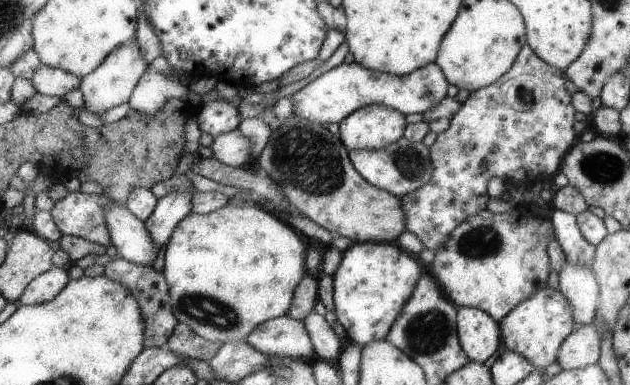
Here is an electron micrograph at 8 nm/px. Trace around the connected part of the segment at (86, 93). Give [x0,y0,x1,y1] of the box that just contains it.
[79,40,151,115]

